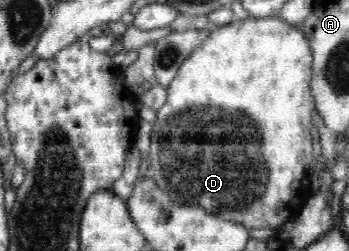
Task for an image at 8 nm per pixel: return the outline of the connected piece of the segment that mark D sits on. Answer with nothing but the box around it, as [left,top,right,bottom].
[146,16,315,230]

